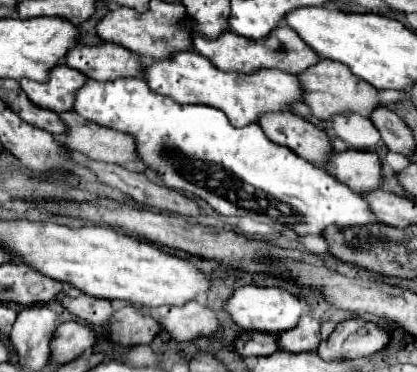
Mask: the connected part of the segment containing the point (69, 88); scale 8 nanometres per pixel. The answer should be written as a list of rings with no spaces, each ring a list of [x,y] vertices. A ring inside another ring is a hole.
[[[58,64],[50,70],[46,82],[22,78],[20,88],[40,108],[48,108],[56,114],[72,110],[72,98],[76,90],[86,82],[86,76],[66,64]]]

